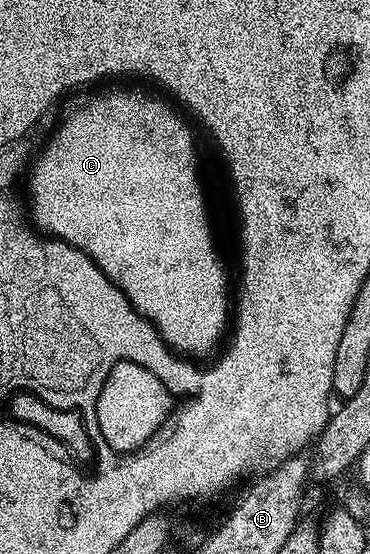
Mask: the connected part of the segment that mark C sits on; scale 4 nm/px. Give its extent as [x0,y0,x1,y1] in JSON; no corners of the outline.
[27,87,231,336]

